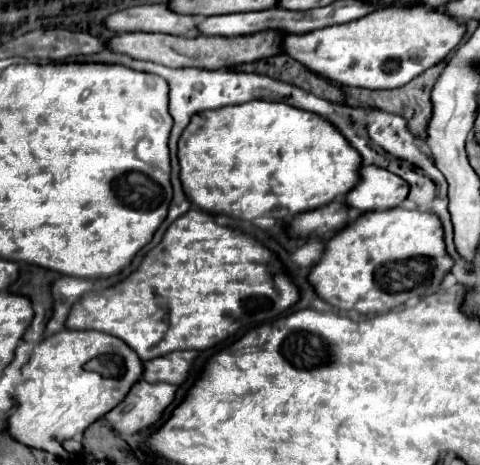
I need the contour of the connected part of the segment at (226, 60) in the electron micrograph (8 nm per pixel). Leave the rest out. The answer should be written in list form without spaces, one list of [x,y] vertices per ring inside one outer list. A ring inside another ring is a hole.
[[[128,32],[128,34],[118,34],[112,40],[108,40],[108,48],[112,52],[128,54],[132,58],[140,60],[150,60],[158,62],[170,68],[186,68],[186,66],[196,66],[196,68],[208,68],[208,70],[218,70],[218,68],[228,68],[234,64],[242,62],[254,62],[260,58],[268,58],[274,54],[280,54],[280,32],[258,32],[250,36],[238,36],[238,38],[218,38],[218,36],[196,36],[196,38],[184,38],[184,36],[170,36],[170,34],[144,34],[144,32]]]

